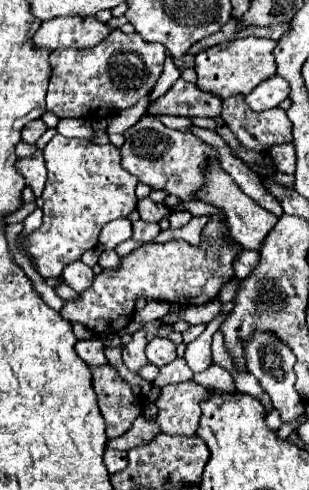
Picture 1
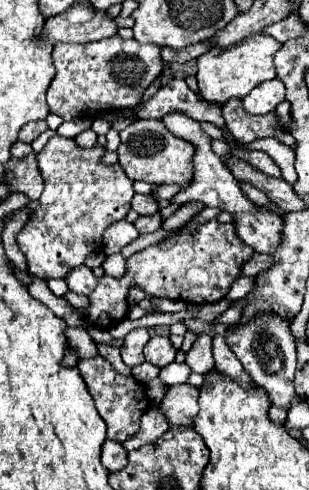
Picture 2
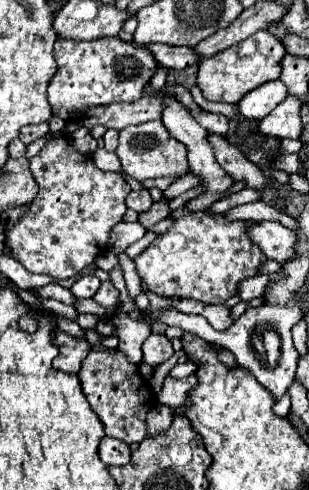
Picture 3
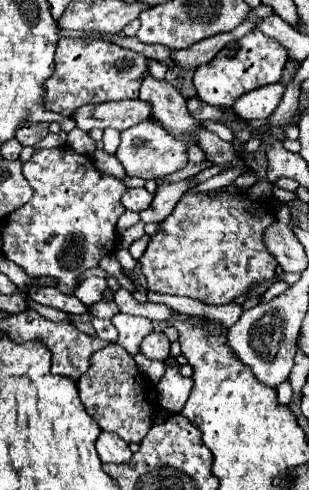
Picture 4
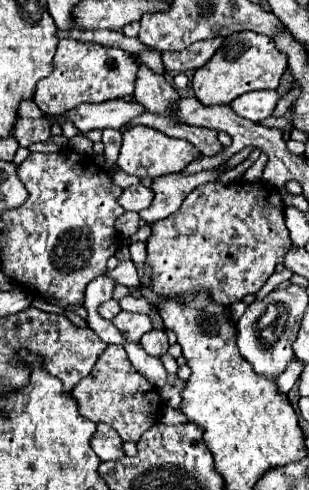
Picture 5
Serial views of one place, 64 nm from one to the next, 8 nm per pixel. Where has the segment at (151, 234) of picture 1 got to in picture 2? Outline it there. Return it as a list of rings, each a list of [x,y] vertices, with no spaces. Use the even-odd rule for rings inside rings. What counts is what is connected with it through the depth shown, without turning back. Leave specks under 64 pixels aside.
[[[156,214],[156,216],[140,216],[134,222],[134,226],[140,232],[140,236],[144,236],[144,234],[150,234],[150,232],[156,232],[162,226],[162,220],[160,220],[160,214]]]

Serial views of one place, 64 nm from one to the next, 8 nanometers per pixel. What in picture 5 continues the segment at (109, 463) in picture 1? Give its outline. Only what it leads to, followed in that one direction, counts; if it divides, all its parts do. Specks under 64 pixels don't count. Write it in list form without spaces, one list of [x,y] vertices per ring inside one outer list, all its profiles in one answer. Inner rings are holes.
[[[98,424],[98,430],[92,436],[90,446],[92,446],[92,450],[98,454],[98,458],[102,462],[120,460],[120,458],[126,456],[124,450],[122,450],[122,438],[118,436],[116,430],[108,428],[106,424]]]

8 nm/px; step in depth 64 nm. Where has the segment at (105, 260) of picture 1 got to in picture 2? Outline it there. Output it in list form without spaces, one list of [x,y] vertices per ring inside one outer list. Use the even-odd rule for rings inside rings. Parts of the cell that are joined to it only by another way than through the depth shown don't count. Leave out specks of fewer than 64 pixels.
[[[108,254],[106,258],[104,258],[104,262],[102,262],[102,268],[104,268],[104,272],[106,274],[114,274],[114,276],[122,276],[122,272],[124,272],[124,264],[126,264],[126,260],[120,256],[120,254]]]

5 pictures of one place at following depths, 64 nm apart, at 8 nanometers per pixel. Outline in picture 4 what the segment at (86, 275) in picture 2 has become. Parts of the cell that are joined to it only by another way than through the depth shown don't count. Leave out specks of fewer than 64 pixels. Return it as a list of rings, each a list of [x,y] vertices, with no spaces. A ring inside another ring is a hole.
[[[86,278],[76,286],[76,296],[86,304],[92,306],[94,302],[100,302],[100,296],[104,292],[104,288],[108,288],[104,278]]]

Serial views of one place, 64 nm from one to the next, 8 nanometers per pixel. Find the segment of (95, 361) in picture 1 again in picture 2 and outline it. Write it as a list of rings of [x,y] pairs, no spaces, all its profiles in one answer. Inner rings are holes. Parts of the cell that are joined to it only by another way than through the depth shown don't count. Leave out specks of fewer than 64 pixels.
[[[68,328],[66,336],[70,340],[70,346],[76,350],[76,354],[80,358],[96,358],[98,356],[98,348],[96,342],[88,336],[86,328]]]

